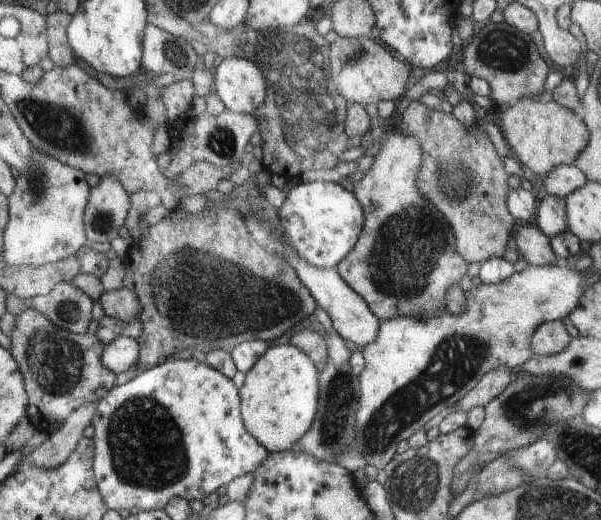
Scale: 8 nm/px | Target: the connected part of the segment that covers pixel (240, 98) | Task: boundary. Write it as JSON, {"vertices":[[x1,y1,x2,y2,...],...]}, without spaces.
{"vertices":[[224,57,212,74,212,91,220,96,220,100,228,110,240,114,255,114,265,102,269,84,261,69,253,61,238,57]]}

